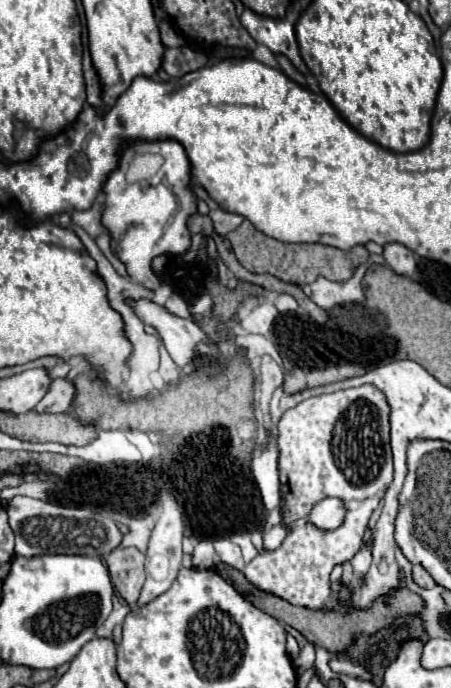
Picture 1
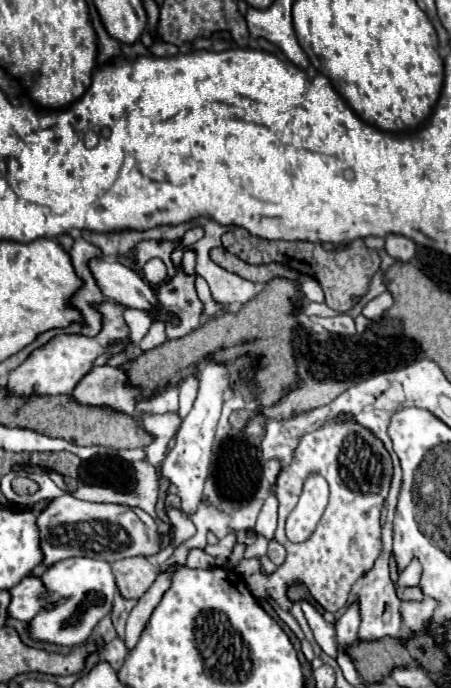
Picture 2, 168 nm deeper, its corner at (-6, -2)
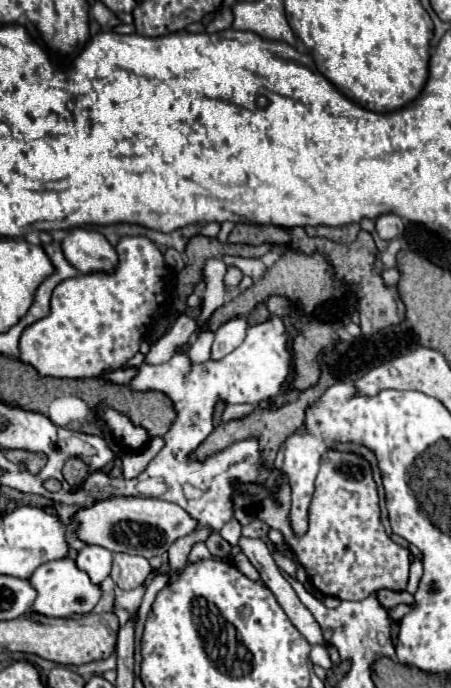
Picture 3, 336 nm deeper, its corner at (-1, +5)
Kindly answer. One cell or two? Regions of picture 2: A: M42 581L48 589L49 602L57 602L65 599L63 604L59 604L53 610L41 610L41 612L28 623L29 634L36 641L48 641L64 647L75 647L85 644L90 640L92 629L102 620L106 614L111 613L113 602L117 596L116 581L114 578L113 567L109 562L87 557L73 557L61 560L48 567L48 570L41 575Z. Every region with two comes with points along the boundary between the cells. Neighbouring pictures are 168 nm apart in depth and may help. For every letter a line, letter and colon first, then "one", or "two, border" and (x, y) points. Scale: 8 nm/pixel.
A: one

